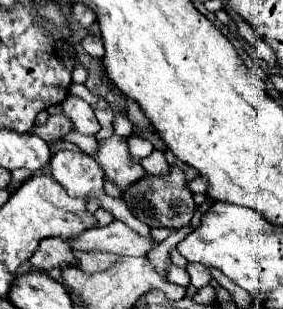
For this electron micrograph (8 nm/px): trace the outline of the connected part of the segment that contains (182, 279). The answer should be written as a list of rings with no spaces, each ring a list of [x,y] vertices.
[[[169,265],[167,281],[175,283],[175,285],[181,285],[181,287],[187,287],[187,285],[189,285],[189,275],[187,275],[185,269],[179,269],[179,267],[175,267],[175,265]]]

